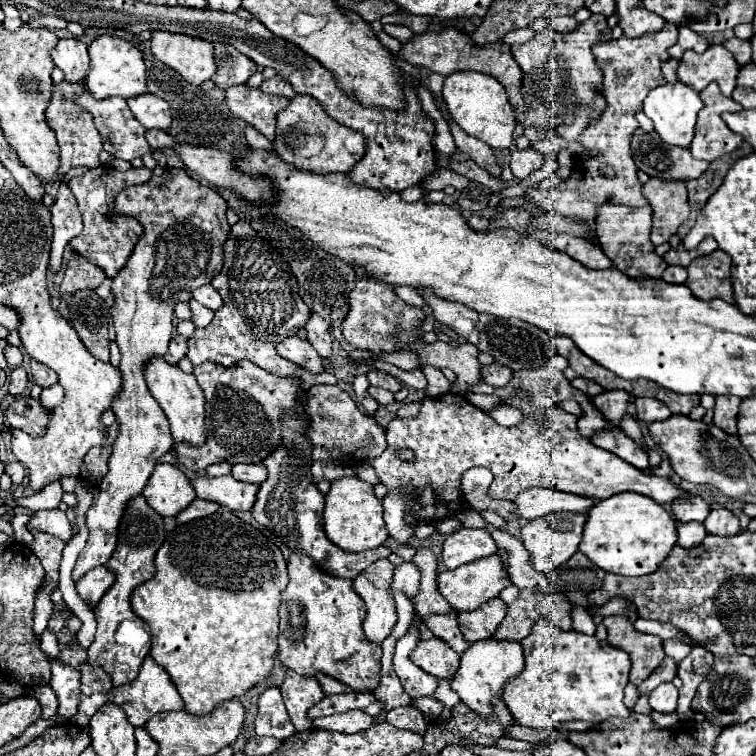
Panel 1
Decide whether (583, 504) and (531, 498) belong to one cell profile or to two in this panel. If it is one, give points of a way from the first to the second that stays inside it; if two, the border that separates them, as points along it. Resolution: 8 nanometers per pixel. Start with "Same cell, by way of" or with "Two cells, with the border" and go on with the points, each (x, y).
Same cell, by way of (556, 503)

